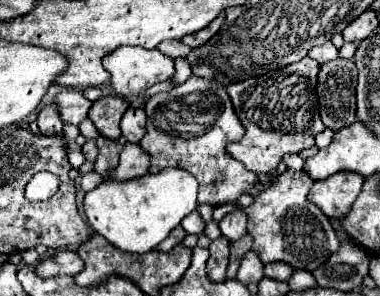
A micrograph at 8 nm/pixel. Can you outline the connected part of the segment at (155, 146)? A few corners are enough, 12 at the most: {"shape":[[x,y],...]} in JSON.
{"shape":[[191,76],[145,102],[151,172],[183,168],[199,206],[257,176],[231,158],[243,126],[219,82]]}

